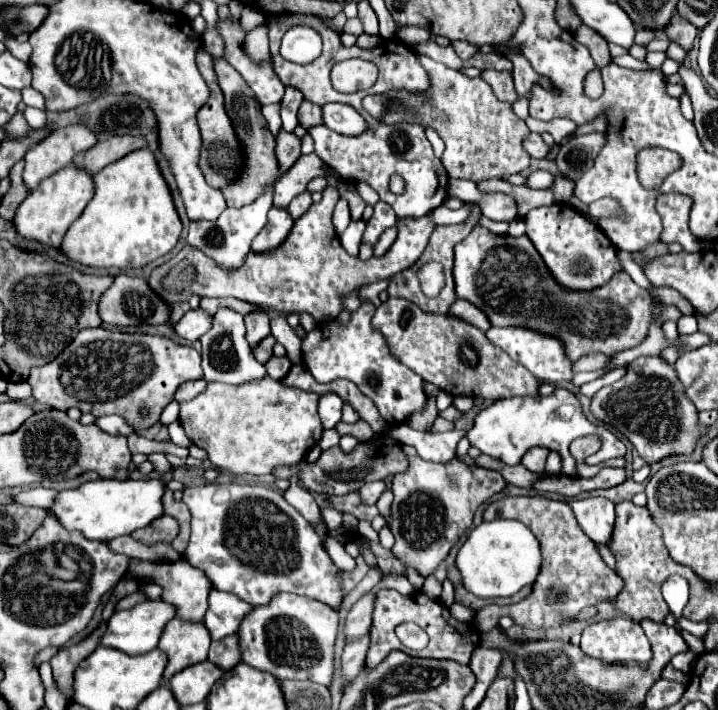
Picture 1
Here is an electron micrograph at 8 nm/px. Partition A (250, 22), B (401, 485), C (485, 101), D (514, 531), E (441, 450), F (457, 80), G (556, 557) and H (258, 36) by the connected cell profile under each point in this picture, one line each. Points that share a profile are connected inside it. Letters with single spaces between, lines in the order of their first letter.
A
B
C F
D
E
G
H

